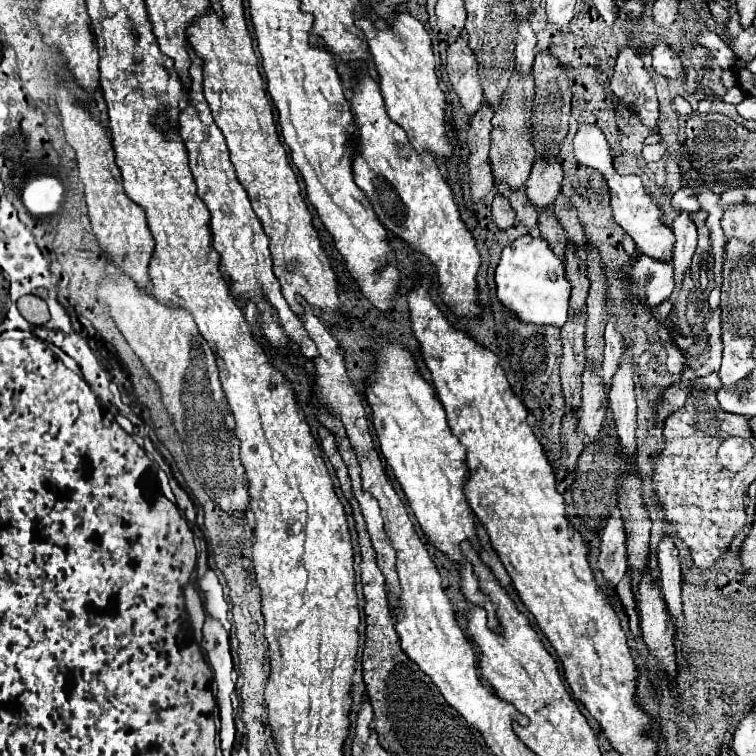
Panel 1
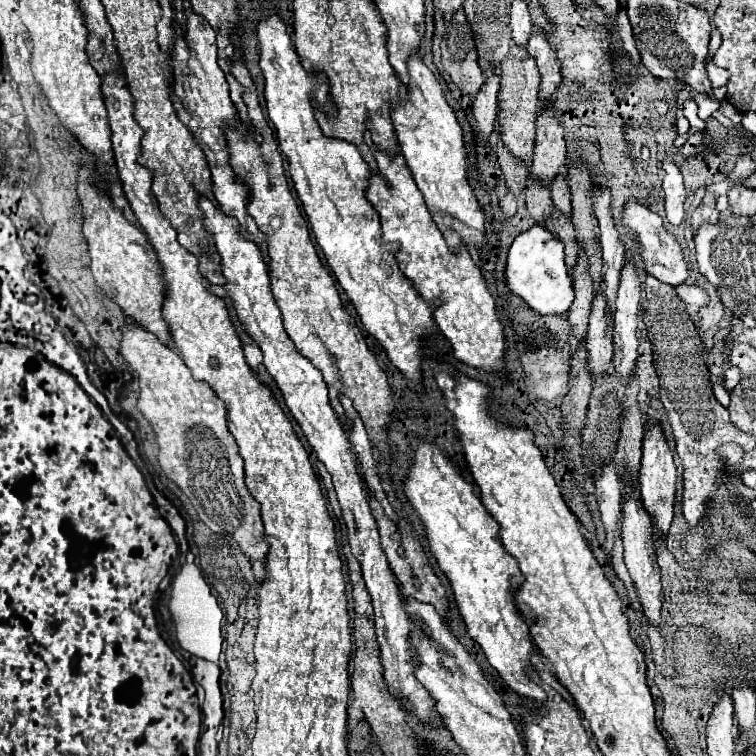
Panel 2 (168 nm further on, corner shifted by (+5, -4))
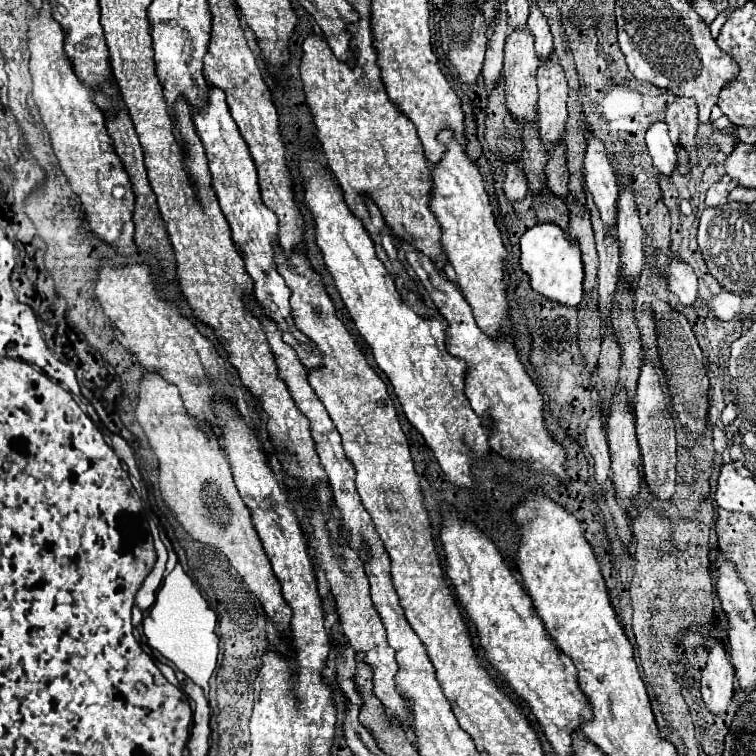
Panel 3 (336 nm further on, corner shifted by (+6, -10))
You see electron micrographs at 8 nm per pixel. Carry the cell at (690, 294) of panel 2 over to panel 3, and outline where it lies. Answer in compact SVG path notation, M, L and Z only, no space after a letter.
M721 291L719 295L713 295L711 299L701 299L697 297L695 303L693 303L695 309L701 309L701 307L709 307L711 313L717 317L717 319L723 319L723 321L733 321L739 311L741 311L741 297L739 295L731 295L727 291Z

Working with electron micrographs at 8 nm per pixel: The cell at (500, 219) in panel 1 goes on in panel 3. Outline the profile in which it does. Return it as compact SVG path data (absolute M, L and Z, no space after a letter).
M507 165L507 177L503 181L503 191L509 201L521 201L527 195L527 181L521 171L521 165Z

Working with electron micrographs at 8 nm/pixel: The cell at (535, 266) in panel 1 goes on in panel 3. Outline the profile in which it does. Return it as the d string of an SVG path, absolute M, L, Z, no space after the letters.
M537 223L521 237L521 271L529 275L531 289L559 305L579 305L583 299L583 263L577 243L569 241L561 227Z

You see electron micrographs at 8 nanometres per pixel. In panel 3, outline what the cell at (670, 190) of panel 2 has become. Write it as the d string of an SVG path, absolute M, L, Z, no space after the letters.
M665 123L651 125L645 141L647 141L649 155L653 157L653 165L659 169L659 173L671 177L677 165L677 151L667 135L667 125Z

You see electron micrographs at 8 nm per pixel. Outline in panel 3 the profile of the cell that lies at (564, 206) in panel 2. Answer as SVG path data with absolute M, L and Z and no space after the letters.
M559 145L551 151L545 173L547 173L547 187L551 189L551 193L565 199L565 195L569 193L569 189L567 189L569 171L565 165L565 147L563 145Z

